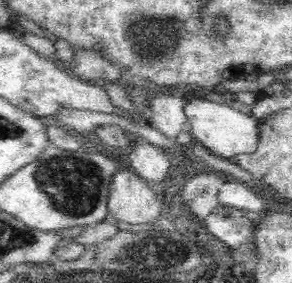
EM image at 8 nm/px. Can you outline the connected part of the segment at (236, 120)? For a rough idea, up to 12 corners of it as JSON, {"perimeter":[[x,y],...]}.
{"perimeter":[[195,96],[187,130],[233,161],[258,148],[259,120]]}

